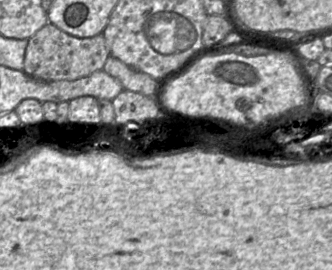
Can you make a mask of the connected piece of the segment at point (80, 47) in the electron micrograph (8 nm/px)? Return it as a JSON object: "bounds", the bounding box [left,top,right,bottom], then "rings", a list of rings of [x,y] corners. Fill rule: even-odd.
{"bounds":[23,23,109,81],"rings":[[[47,23],[28,39],[23,71],[30,77],[43,81],[76,80],[102,70],[108,57],[109,50],[102,33],[78,38]]]}

